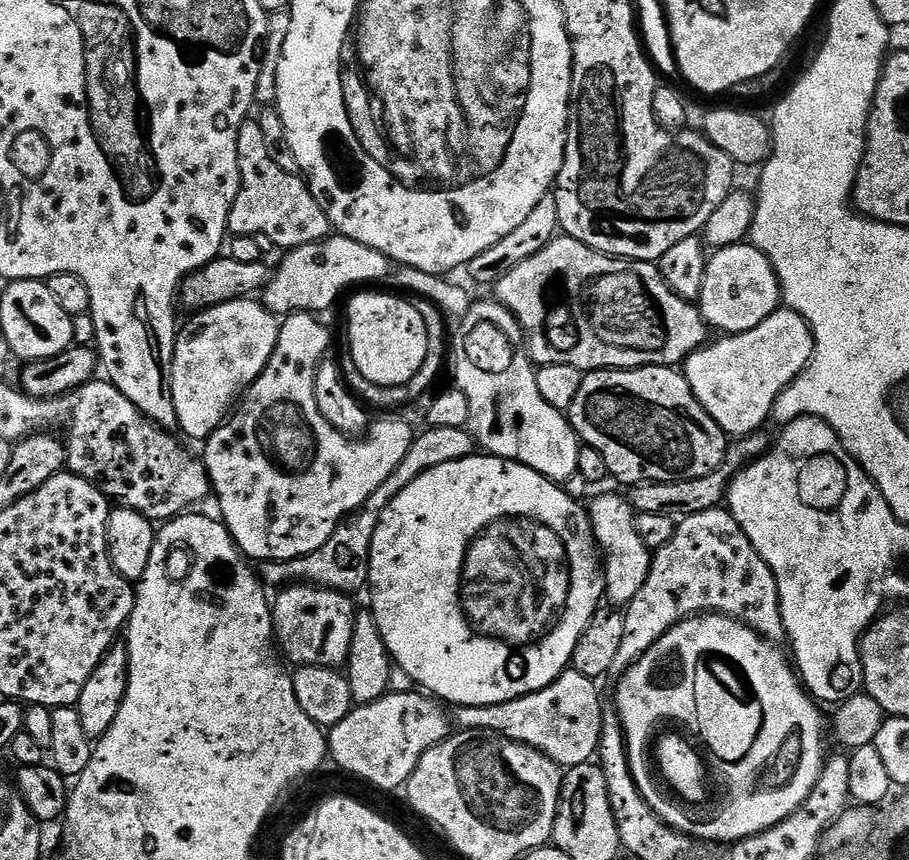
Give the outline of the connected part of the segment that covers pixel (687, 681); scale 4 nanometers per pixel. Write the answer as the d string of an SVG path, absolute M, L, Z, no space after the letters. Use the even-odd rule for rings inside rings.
M701 614L699 616L692 617L692 619L690 620L683 620L681 624L676 624L669 630L669 632L667 632L666 634L662 634L662 638L658 638L658 642L656 642L654 646L650 648L650 650L646 650L646 654L644 655L644 657L640 659L640 661L637 664L632 665L630 671L625 676L628 676L628 677L626 677L625 680L622 681L620 684L620 713L618 713L618 719L620 723L623 724L624 726L624 734L628 741L628 765L630 766L630 770L632 771L632 777L636 779L636 785L638 785L639 788L641 788L642 790L648 790L648 787L650 787L652 784L652 772L654 776L654 747L652 748L652 727L654 727L655 724L659 722L659 720L670 720L670 722L688 724L689 727L693 729L693 731L695 731L696 733L700 733L700 735L702 736L702 742L706 742L707 744L710 744L712 746L712 749L714 749L716 756L720 757L721 767L723 769L722 773L724 773L725 778L730 785L730 789L731 789L731 793L733 797L731 801L727 803L727 805L723 807L721 812L718 813L717 815L711 815L706 810L701 810L699 807L696 807L696 806L688 807L688 806L685 806L683 803L673 802L671 799L668 799L669 801L664 800L661 802L661 804L659 804L658 802L653 803L652 809L654 810L654 814L658 814L658 818L662 822L666 822L667 824L669 824L669 826L671 826L671 828L673 828L674 830L678 830L679 832L681 832L682 834L686 834L687 836L695 836L696 839L698 840L707 840L713 844L735 844L736 841L738 840L745 840L746 838L750 838L751 836L756 836L760 832L765 832L766 830L770 830L778 822L782 822L790 814L794 814L795 812L797 812L797 810L800 809L800 807L802 806L802 802L806 802L806 798L810 798L810 794L812 793L813 790L816 789L816 781L820 779L820 773L823 772L824 765L826 763L826 755L824 756L824 728L822 725L819 724L818 721L815 720L814 717L812 717L812 715L814 715L816 712L817 705L814 703L812 697L808 695L803 683L801 683L801 681L798 679L797 673L794 671L793 665L790 663L789 657L786 655L785 649L783 652L783 650L780 649L780 646L777 646L771 640L765 640L764 637L756 633L756 631L753 628L747 628L744 624L741 624L739 620L733 620L732 617L730 616L722 616L719 614ZM797 733L802 738L802 763L800 764L800 776L792 776L794 778L794 783L790 785L790 787L787 790L785 790L785 792L779 792L775 794L756 794L754 792L753 779L754 779L754 774L757 773L760 765L766 762L767 759L774 758L775 756L779 756L780 751L782 750L784 744L789 743L792 737L797 735Z

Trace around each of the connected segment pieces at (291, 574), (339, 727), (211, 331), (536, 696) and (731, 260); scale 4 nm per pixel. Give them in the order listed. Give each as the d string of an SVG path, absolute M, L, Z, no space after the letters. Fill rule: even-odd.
M428 426L425 429L421 436L419 433L413 439L410 450L406 450L406 458L402 458L402 462L398 462L394 474L390 474L390 478L386 478L386 482L382 482L382 486L378 486L378 490L374 490L374 494L370 494L370 498L366 498L366 502L362 502L359 510L341 520L334 530L334 534L326 542L326 546L322 546L318 550L314 550L314 554L306 554L302 558L273 560L265 563L263 565L264 572L262 568L263 583L268 586L271 584L287 586L299 582L314 584L317 588L332 588L336 592L345 594L363 593L370 574L370 546L374 542L374 530L378 530L382 510L386 510L389 502L398 498L398 494L402 490L406 490L406 486L410 486L410 482L414 482L414 478L418 478L426 470L446 466L446 462L458 462L477 451L478 445L472 439L472 433L468 428Z
M416 690L408 693L389 691L388 695L374 702L353 707L352 712L327 733L331 763L384 792L403 789L422 754L448 739L450 716L443 710L431 695Z
M252 298L231 300L213 308L197 311L193 316L196 317L185 328L183 325L179 329L176 338L176 349L172 359L172 397L179 431L184 431L192 440L204 442L225 423L238 397L247 392L251 384L262 374L266 362L270 362L270 354L274 354L274 346L278 342L281 321L269 312L263 303Z
M569 670L550 686L517 700L481 708L460 708L454 720L464 730L487 730L508 740L517 740L546 754L561 769L567 770L589 763L599 753L606 713L596 687L597 681L586 678L586 674Z
M745 242L717 248L709 255L706 282L702 282L702 294L698 301L709 329L721 328L719 331L724 334L754 330L754 326L766 322L766 318L770 318L770 314L774 314L781 304L780 280L774 266L755 244Z

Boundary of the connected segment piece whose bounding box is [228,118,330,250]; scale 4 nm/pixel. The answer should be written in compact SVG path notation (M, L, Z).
M255 119L244 121L238 134L240 189L228 212L228 232L233 237L269 236L283 250L301 248L330 235L330 225L322 206L299 175L287 173L270 158L262 130Z

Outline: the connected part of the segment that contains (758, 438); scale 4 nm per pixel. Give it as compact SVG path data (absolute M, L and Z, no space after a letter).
M767 431L754 432L750 436L737 439L729 447L724 464L718 471L712 472L706 478L694 478L682 482L651 482L635 485L631 489L630 503L636 512L646 514L666 514L683 518L690 514L702 514L702 510L721 507L725 503L728 494L728 485L732 483L732 477L753 460L759 460L770 447L770 436L768 440Z

